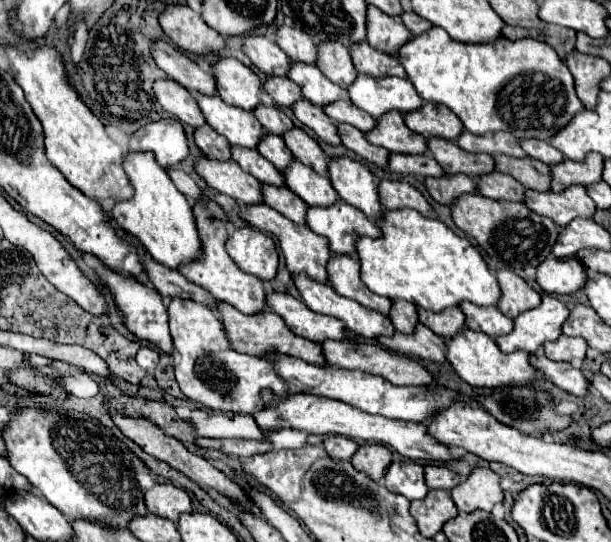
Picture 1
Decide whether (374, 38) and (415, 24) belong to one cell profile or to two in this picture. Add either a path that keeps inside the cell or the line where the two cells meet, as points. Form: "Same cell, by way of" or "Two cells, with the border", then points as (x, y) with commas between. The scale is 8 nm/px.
Two cells, with the border (400, 18), (402, 19), (402, 22), (406, 25), (406, 28), (410, 30), (411, 35), (413, 36)

